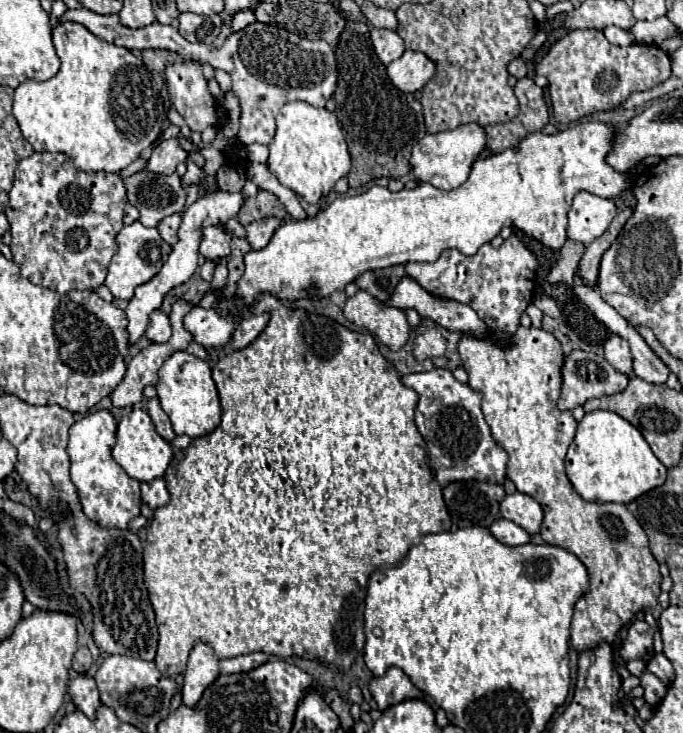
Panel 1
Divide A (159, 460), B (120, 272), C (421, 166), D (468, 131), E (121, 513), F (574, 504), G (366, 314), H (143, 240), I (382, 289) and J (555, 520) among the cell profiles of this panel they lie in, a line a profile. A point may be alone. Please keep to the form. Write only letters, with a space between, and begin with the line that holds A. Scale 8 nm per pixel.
A
B H
C D
E
F J
G
I

